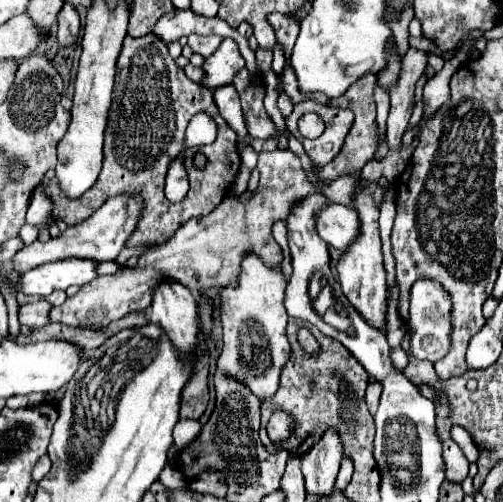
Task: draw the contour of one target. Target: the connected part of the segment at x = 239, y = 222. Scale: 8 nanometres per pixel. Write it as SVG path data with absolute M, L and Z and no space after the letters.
M272 151L272 153L259 153L256 167L261 175L258 191L250 199L230 199L226 197L212 215L190 219L184 223L176 235L150 249L138 259L138 265L106 277L96 277L92 283L80 287L74 297L68 297L60 307L50 309L50 323L62 323L68 327L94 327L104 329L112 321L132 313L144 311L152 303L152 289L160 281L176 281L188 287L190 291L222 287L224 283L236 279L240 261L248 251L258 253L268 265L282 263L282 251L272 237L272 225L284 215L288 215L288 207L296 199L304 195L316 193L316 187L306 183L306 175L300 167L300 159L292 155L292 151Z

